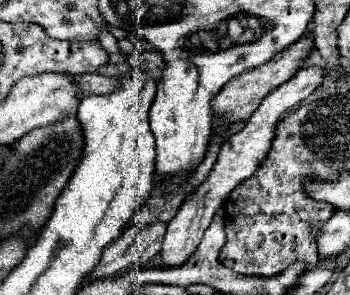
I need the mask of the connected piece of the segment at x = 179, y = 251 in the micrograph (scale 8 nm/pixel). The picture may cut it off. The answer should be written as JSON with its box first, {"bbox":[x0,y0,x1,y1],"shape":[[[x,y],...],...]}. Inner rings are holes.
{"bbox":[161,72,321,270],"shape":[[[297,72],[297,76],[293,76],[289,82],[285,82],[283,86],[279,86],[275,92],[271,92],[261,106],[253,112],[253,116],[247,120],[247,124],[243,126],[243,130],[239,130],[237,134],[233,134],[219,150],[219,158],[213,166],[213,170],[209,172],[207,180],[201,184],[201,188],[197,188],[197,196],[193,196],[193,200],[187,200],[181,204],[177,216],[167,224],[167,232],[163,238],[163,248],[161,248],[161,260],[163,260],[163,270],[171,270],[175,266],[181,266],[189,260],[189,256],[195,252],[195,248],[199,246],[203,232],[209,228],[213,214],[221,208],[221,204],[225,202],[225,198],[229,196],[229,192],[243,182],[245,178],[249,178],[255,168],[261,164],[261,160],[265,158],[265,154],[271,148],[271,140],[275,136],[275,126],[279,122],[279,116],[283,116],[289,108],[297,106],[301,100],[305,100],[317,86],[321,84],[321,72]]]}

